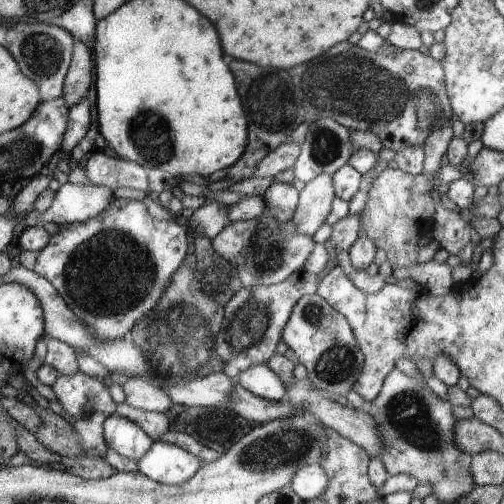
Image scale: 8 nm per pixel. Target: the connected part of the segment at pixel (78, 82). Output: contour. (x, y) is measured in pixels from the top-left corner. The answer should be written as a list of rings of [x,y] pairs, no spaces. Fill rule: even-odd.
[[[76,41],[70,72],[67,74],[61,97],[70,108],[72,105],[80,103],[90,92],[95,72],[94,62],[90,47],[84,42]]]

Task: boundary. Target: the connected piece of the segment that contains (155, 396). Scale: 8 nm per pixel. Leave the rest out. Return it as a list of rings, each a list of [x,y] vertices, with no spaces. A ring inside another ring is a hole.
[[[130,377],[122,386],[126,393],[126,406],[135,407],[144,411],[166,413],[173,404],[168,394],[151,382],[141,377]]]

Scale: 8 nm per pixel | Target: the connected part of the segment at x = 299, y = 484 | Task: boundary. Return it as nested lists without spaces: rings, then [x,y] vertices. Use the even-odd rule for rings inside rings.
[[[320,464],[304,466],[290,484],[303,503],[317,500],[326,493],[329,479]]]

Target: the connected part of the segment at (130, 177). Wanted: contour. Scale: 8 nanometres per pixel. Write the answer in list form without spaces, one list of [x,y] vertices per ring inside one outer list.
[[[101,150],[88,158],[86,175],[92,185],[107,187],[112,191],[118,188],[149,190],[148,167],[142,167],[133,161],[106,156]]]

